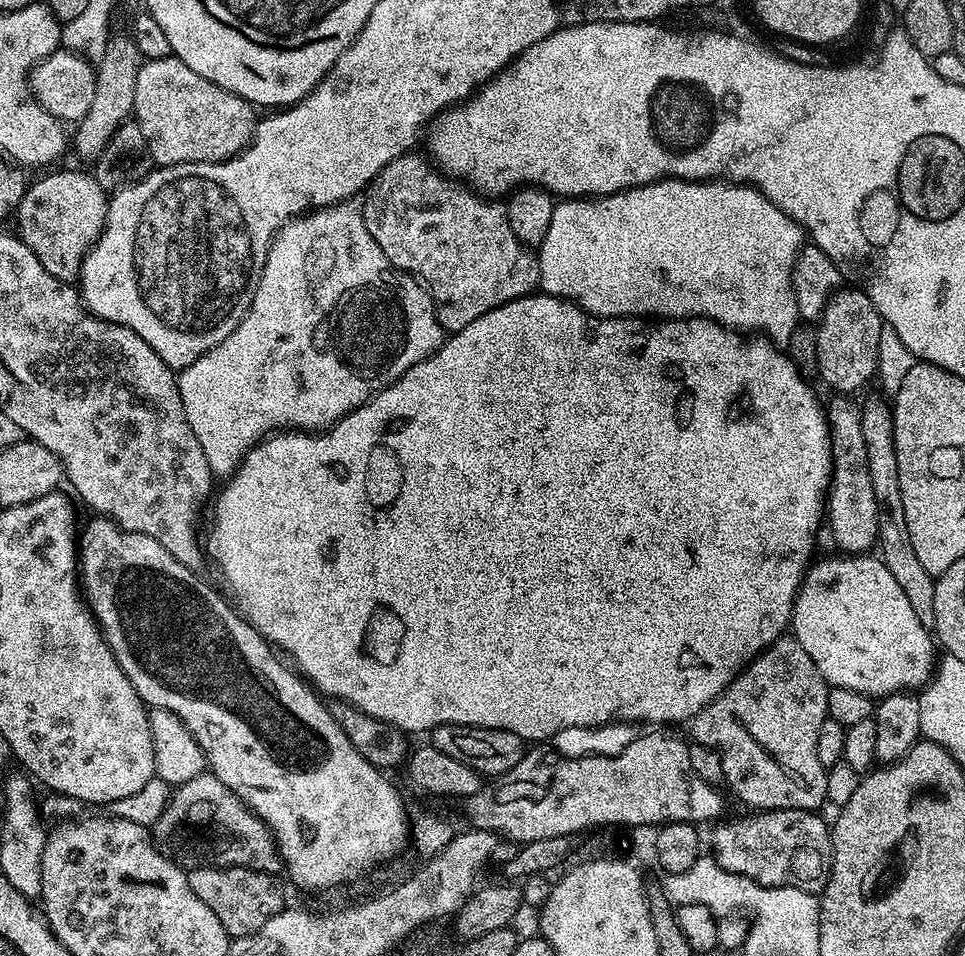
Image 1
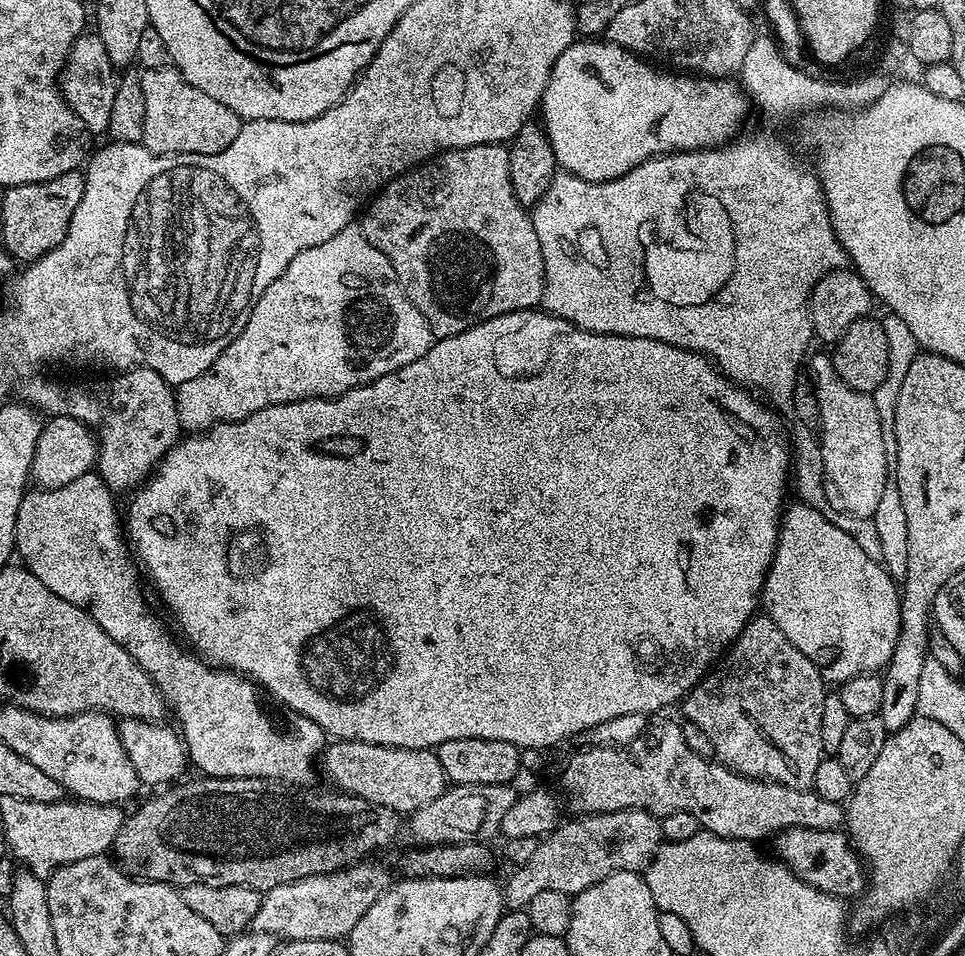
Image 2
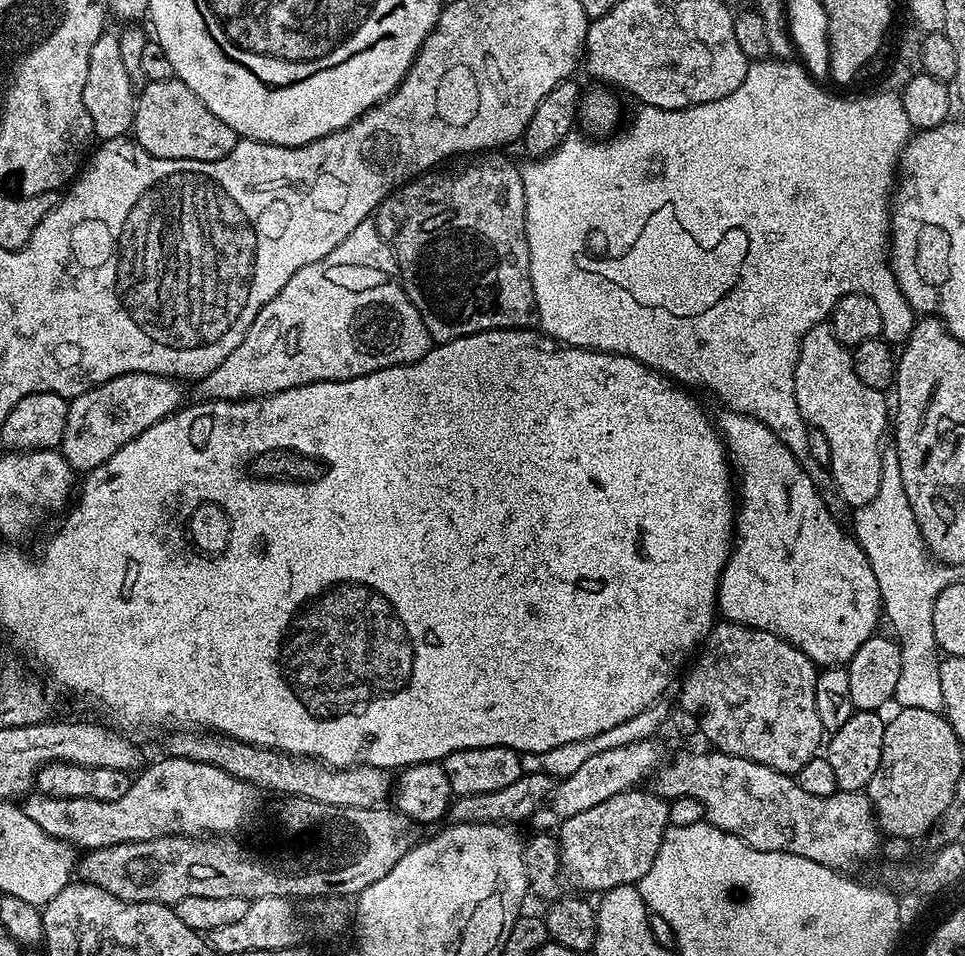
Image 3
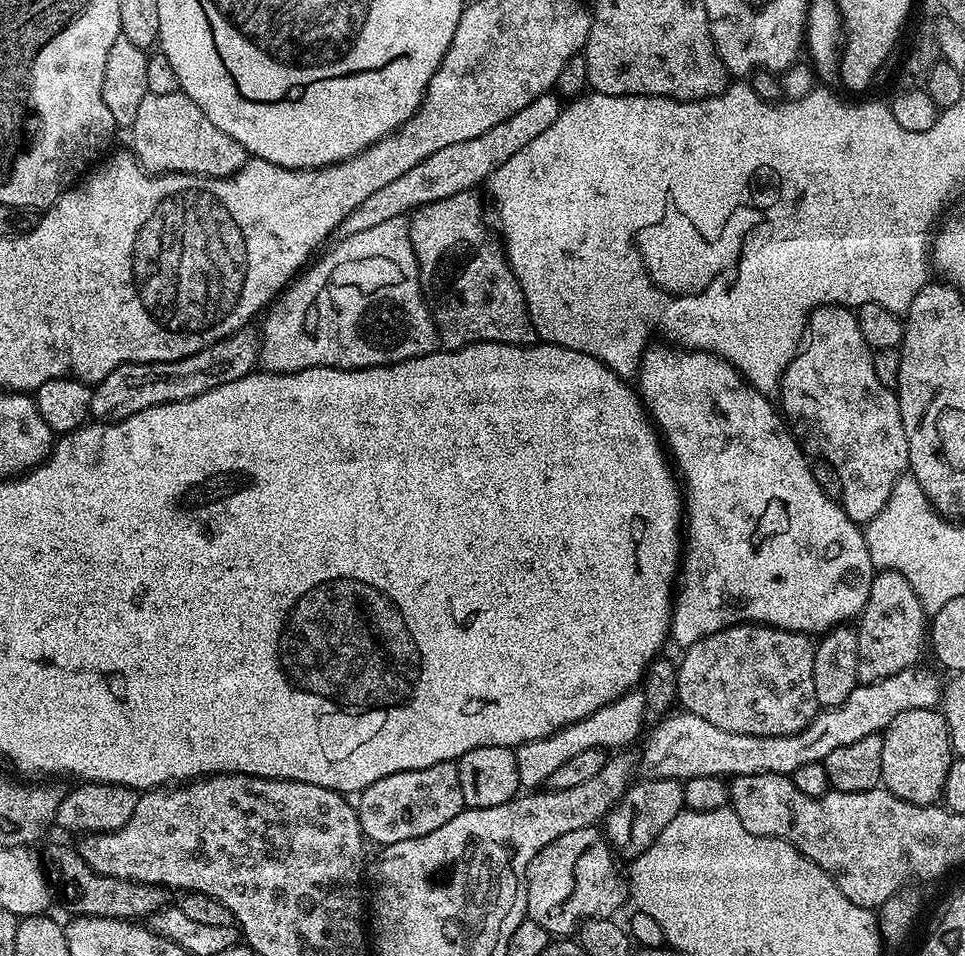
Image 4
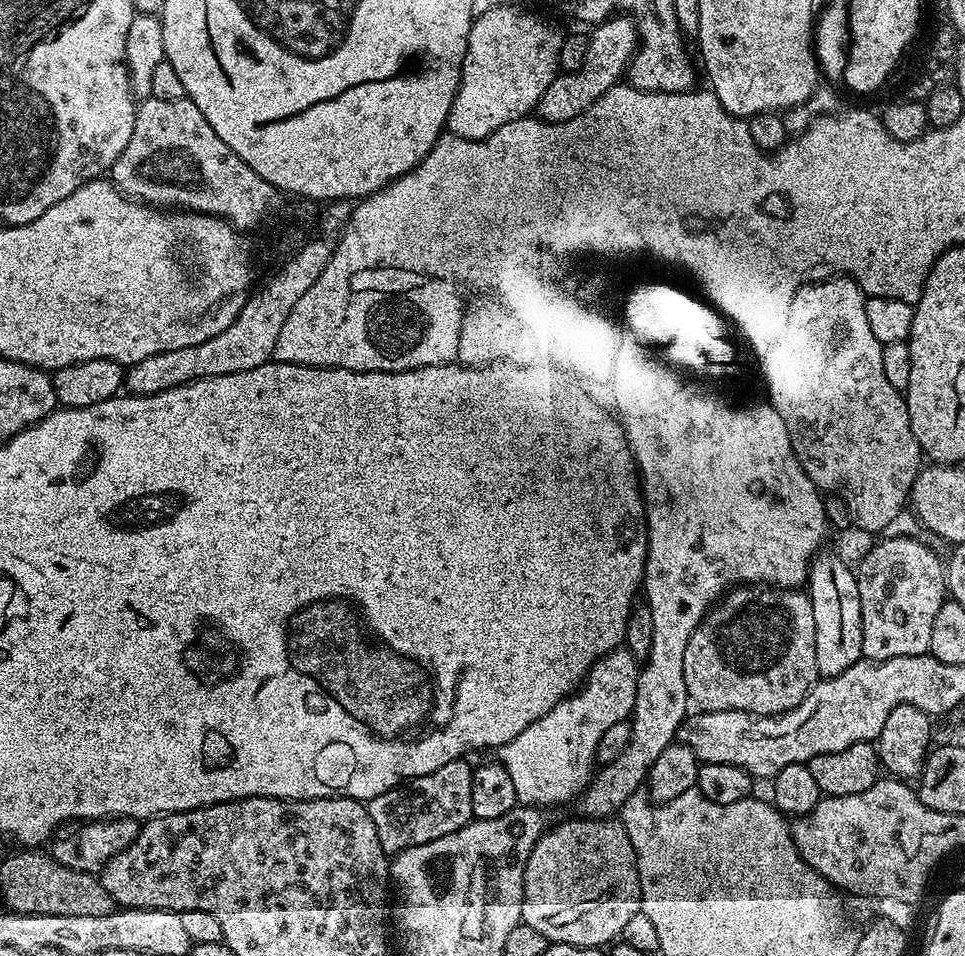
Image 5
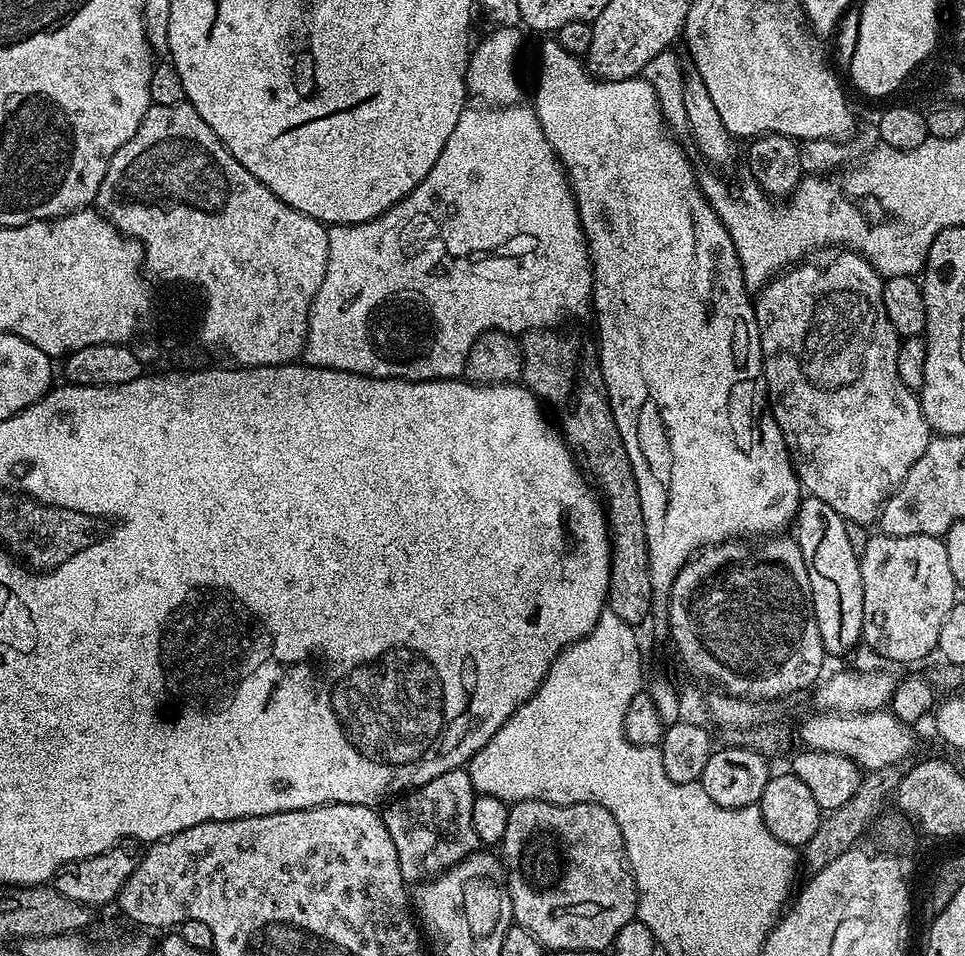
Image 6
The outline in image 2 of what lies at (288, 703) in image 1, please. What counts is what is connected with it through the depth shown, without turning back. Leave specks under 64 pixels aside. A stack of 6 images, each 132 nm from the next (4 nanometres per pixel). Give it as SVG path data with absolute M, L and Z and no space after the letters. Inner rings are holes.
M93 470L66 482L66 486L40 488L25 491L24 500L18 506L16 518L17 557L21 556L23 567L34 573L46 590L54 590L58 598L66 598L88 612L134 658L138 666L156 683L165 705L176 715L175 723L188 749L191 767L201 768L208 778L231 778L233 776L264 776L293 786L311 785L312 767L317 767L318 757L326 747L326 734L318 722L287 708L269 696L255 680L250 680L231 668L213 666L187 647L179 648L172 641L168 628L144 605L144 588L140 585L142 572L137 561L130 555L130 544L122 527L122 516L116 513L112 501L113 489Z

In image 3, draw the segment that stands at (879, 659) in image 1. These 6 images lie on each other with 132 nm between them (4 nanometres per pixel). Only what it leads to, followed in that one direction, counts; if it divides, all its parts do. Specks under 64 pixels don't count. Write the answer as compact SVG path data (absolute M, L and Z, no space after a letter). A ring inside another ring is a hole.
M731 410L721 411L718 419L718 431L723 439L724 447L728 453L731 467L738 477L738 507L734 512L734 536L732 552L724 563L724 572L720 576L720 591L718 593L718 612L725 621L734 624L746 624L749 628L761 628L764 632L774 634L786 642L790 642L802 654L806 654L817 666L844 666L852 659L858 646L866 642L877 631L876 623L882 620L882 605L878 582L874 579L874 570L870 570L870 562L866 554L860 549L860 543L847 527L844 528L839 519L830 514L826 502L820 497L820 489L804 469L803 463L782 442L778 442L778 434L770 430L762 422L750 418L741 412Z

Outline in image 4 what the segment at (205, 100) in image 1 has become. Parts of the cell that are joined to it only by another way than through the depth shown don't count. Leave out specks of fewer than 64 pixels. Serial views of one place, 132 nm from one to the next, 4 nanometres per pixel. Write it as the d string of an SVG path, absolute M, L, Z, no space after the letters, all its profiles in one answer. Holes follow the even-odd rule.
M181 91L174 94L149 92L147 96L144 96L142 103L138 106L138 115L134 118L130 135L132 135L130 148L136 159L140 161L140 167L153 174L181 172L195 176L224 178L234 175L250 159L248 151L242 145L234 142L234 138L230 138L230 134L226 134L226 130L218 130L218 126L214 126L214 122L210 122L210 118L206 118L206 114L202 114L198 105Z

